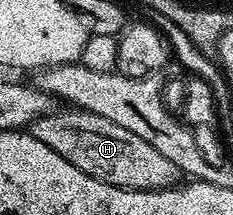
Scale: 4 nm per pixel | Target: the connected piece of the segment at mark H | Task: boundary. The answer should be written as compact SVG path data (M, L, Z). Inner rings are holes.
M66 107L63 113L55 111L49 113L47 117L36 119L29 125L28 132L36 139L40 139L40 143L52 147L52 151L56 151L56 155L60 155L60 159L68 159L68 163L72 163L72 167L80 167L80 171L109 185L115 185L121 189L165 189L179 184L180 174L176 163L164 159L164 155L160 155L160 151L156 151L156 147L152 147L152 143L144 143L144 139L140 139L140 135L134 134L133 131L127 131L124 127L112 123L112 119L104 119L95 113L85 113L83 109Z

